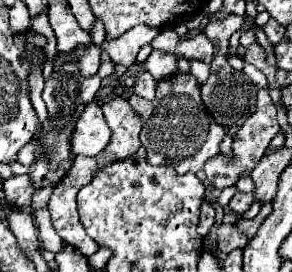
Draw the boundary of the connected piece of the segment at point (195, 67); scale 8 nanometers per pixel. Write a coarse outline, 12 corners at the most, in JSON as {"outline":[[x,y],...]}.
{"outline":[[197,60],[189,61],[191,74],[201,84],[210,74],[210,66]]}

